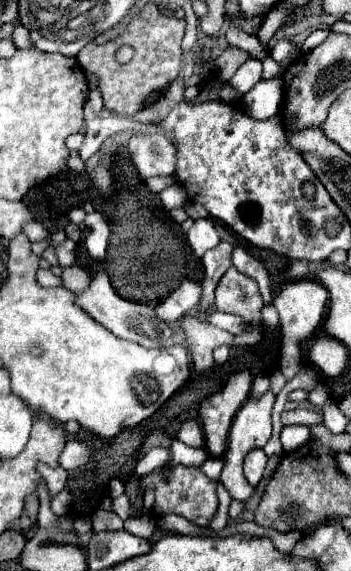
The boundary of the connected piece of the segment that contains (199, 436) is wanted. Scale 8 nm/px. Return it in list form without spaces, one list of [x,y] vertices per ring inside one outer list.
[[[199,420],[183,422],[183,426],[177,434],[177,440],[181,440],[187,446],[193,446],[193,448],[203,448],[205,446],[205,434],[203,434],[201,422]]]

